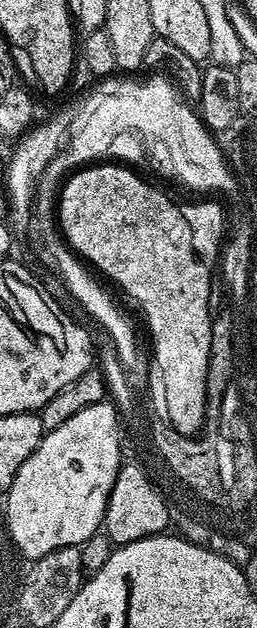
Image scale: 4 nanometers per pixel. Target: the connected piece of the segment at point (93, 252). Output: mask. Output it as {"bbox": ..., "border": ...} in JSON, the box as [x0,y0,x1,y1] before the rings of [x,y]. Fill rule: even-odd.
{"bbox":[58,162,214,436],"border":[[[100,162],[73,171],[58,193],[59,228],[72,252],[87,261],[101,277],[109,276],[113,285],[120,280],[130,282],[127,299],[144,311],[146,330],[156,335],[164,384],[168,384],[170,422],[182,435],[195,436],[205,427],[204,415],[210,402],[207,374],[214,298],[208,293],[204,268],[196,264],[196,256],[188,248],[188,224],[182,224],[184,232],[180,234],[164,232],[164,204],[173,197],[167,191],[151,188],[128,168],[131,167],[116,162]],[[124,210],[132,216],[134,224],[128,236],[124,234]]]}

